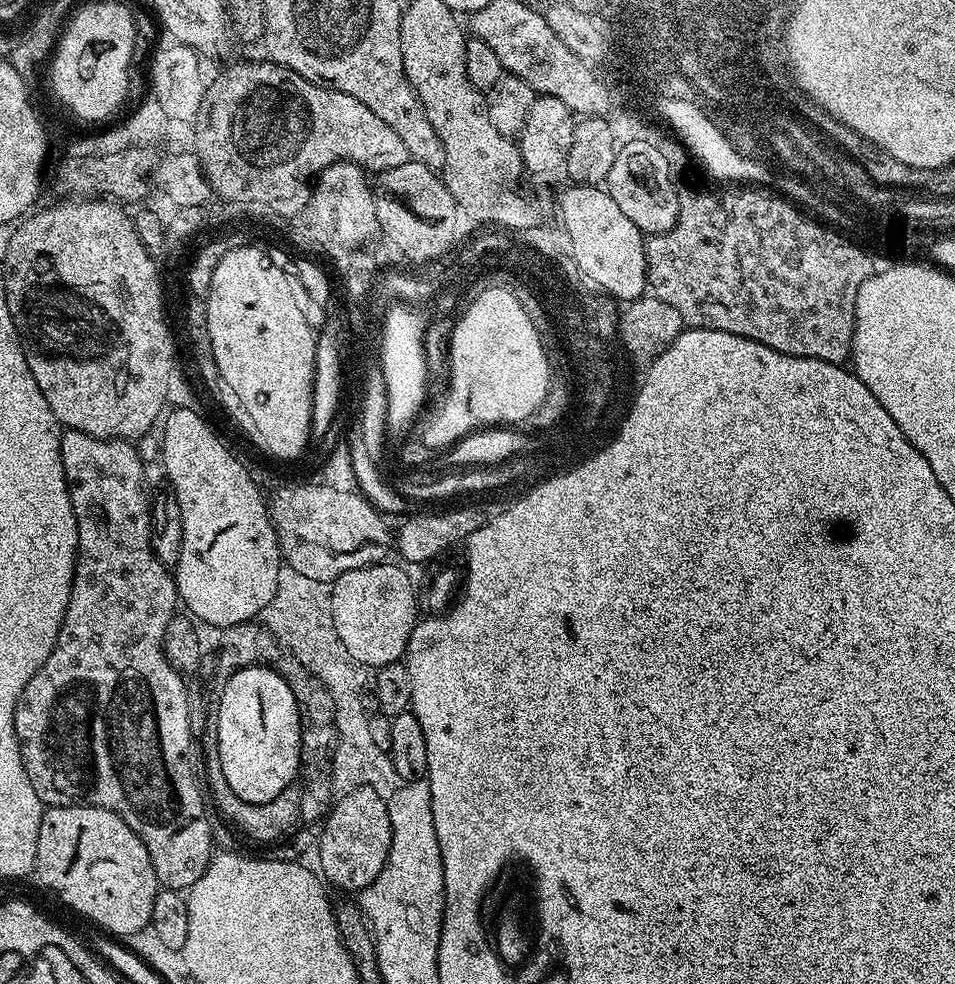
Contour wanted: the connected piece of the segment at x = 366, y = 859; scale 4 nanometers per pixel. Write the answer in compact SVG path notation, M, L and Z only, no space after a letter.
M368 787L360 788L360 792L355 791L348 796L337 808L336 815L329 816L319 829L316 860L323 879L333 889L363 890L370 886L370 882L374 882L374 878L378 878L378 874L382 874L391 841L387 799L376 799L375 793L369 791Z

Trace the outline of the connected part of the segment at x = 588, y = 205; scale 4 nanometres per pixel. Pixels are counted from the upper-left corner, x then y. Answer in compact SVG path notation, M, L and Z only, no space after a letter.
M573 183L568 187L572 188L565 187L560 193L558 199L558 209L560 220L564 224L563 235L566 239L568 238L569 246L567 245L567 247L570 249L570 255L572 260L576 263L576 269L580 271L581 277L583 277L589 285L595 286L599 289L603 289L605 287L612 289L612 292L616 292L617 298L622 302L631 302L645 295L646 289L648 288L648 275L646 274L646 250L644 249L644 241L646 239L645 233L640 232L638 230L638 226L634 226L634 222L630 222L630 218L626 218L626 214L622 214L622 209L614 203L614 198L610 198L610 194L603 187L577 183Z

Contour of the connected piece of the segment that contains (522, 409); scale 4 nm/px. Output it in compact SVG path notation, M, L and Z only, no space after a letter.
M488 292L468 313L467 319L455 321L454 327L452 349L448 352L448 397L444 400L444 409L436 417L431 417L426 426L427 442L435 446L448 443L473 424L501 420L502 423L516 426L519 420L520 423L527 421L537 401L544 395L544 357L541 356L536 334L516 301L506 297L505 292Z

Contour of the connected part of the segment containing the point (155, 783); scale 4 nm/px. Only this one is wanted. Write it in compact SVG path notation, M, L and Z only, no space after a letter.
M65 431L60 438L60 453L62 454L62 470L68 483L70 502L76 519L78 530L78 546L76 547L76 569L72 579L72 593L70 602L66 606L64 621L56 639L54 650L50 658L26 682L26 690L18 698L18 706L14 714L14 730L18 738L18 746L22 754L22 766L30 778L30 786L34 786L34 794L45 806L59 806L61 804L92 804L95 808L110 810L142 838L146 846L146 854L150 854L150 862L154 862L154 874L158 878L161 889L187 890L206 874L208 864L214 855L212 849L212 824L208 821L208 812L204 809L206 796L196 785L194 769L194 740L192 744L193 717L187 712L187 688L185 679L175 672L171 662L164 653L164 639L168 623L176 614L178 597L176 582L169 565L163 564L154 554L150 542L150 526L152 525L152 509L150 507L150 491L144 485L144 469L146 463L140 456L135 443L126 440L103 440L94 438L90 434Z

